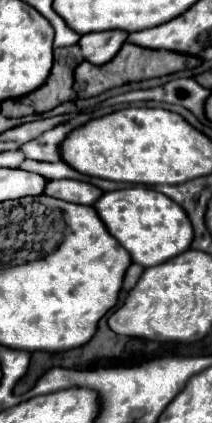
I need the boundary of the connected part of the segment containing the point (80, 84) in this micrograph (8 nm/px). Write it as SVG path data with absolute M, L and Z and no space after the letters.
M127 42L117 52L117 56L103 66L93 66L89 62L81 62L75 70L75 92L77 92L77 98L91 98L91 96L99 96L111 88L123 86L127 82L141 82L141 80L149 80L149 78L175 74L175 72L185 68L185 60L187 60L187 56L177 54L177 52L147 50L147 48L141 48L141 46Z

